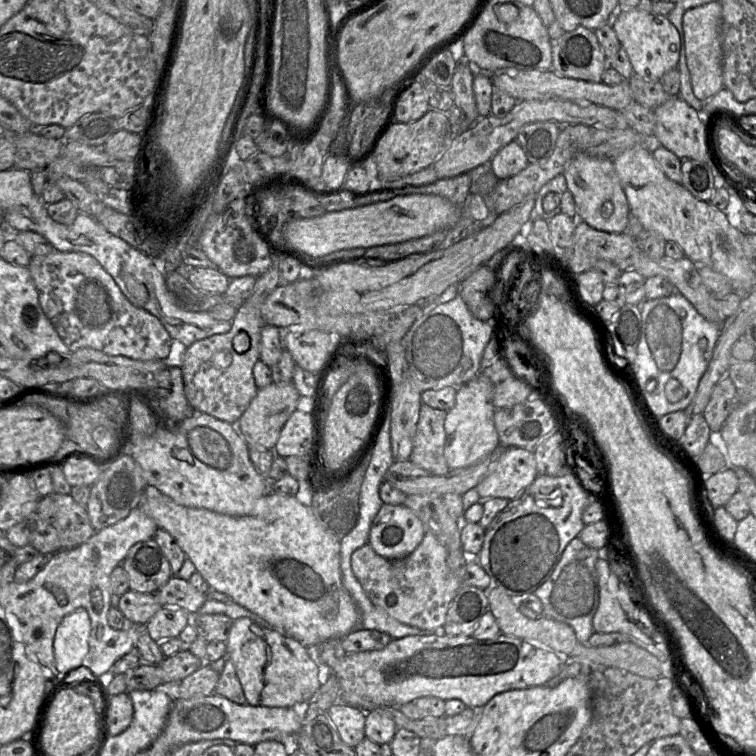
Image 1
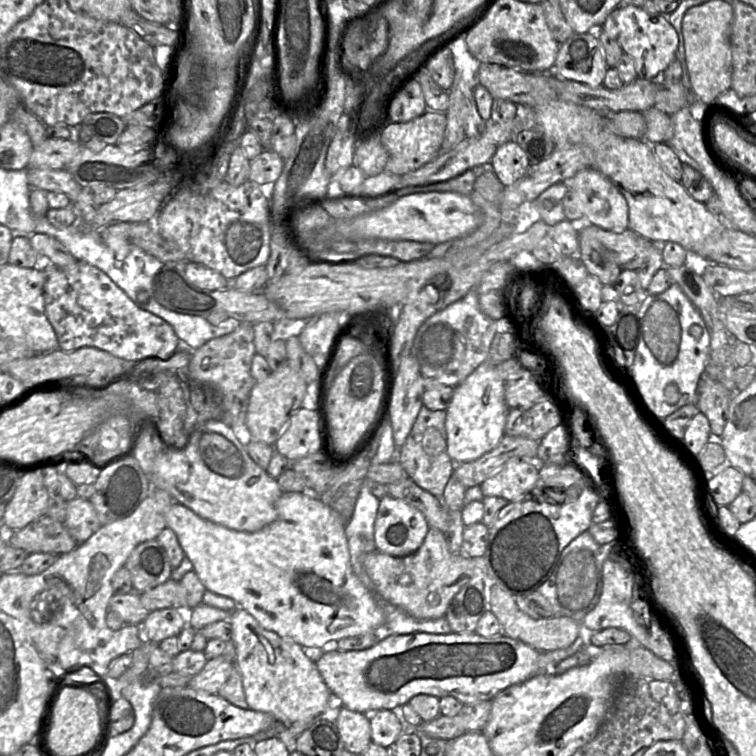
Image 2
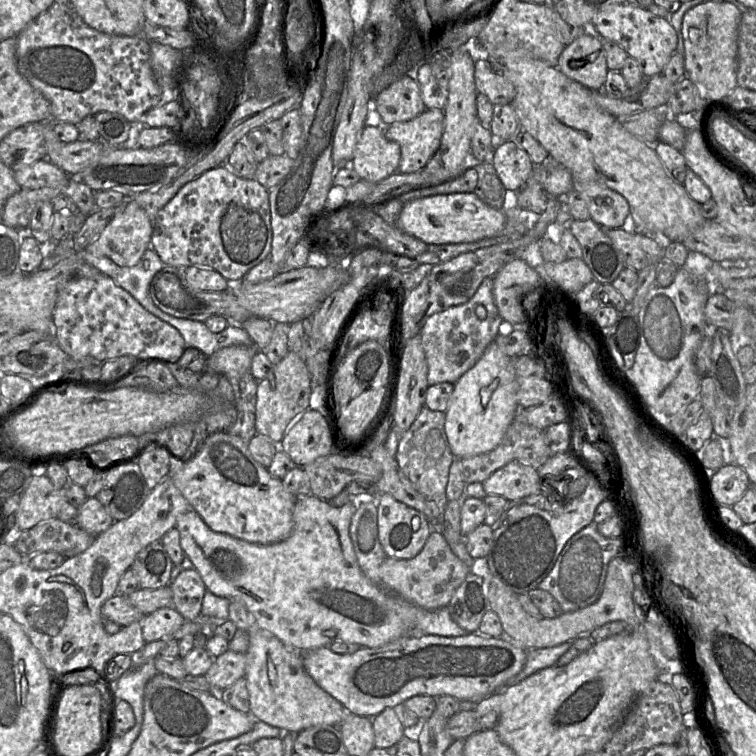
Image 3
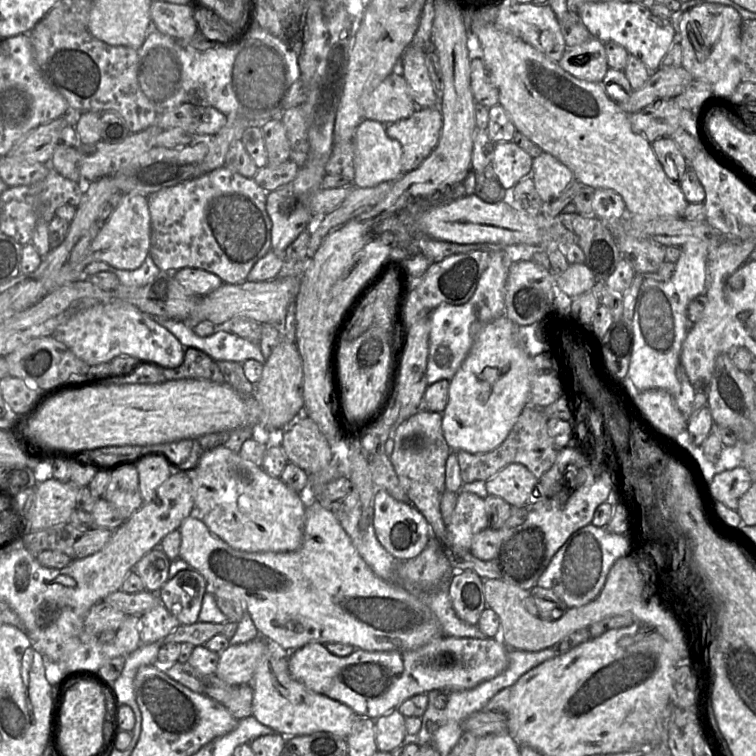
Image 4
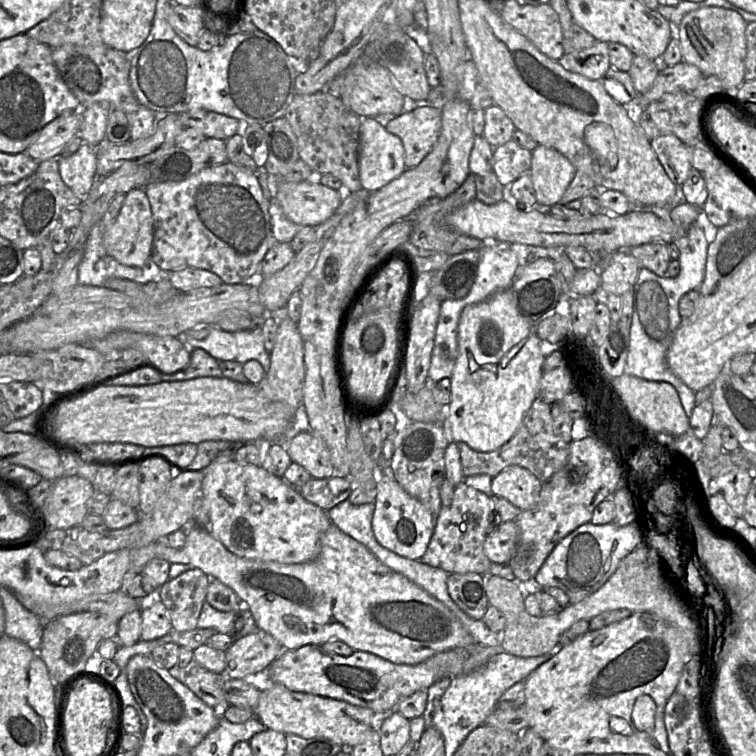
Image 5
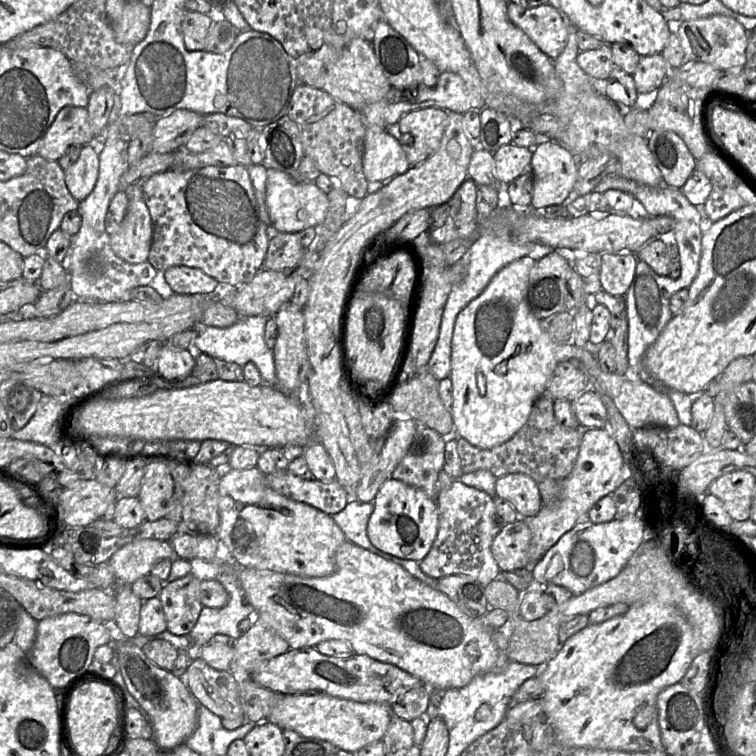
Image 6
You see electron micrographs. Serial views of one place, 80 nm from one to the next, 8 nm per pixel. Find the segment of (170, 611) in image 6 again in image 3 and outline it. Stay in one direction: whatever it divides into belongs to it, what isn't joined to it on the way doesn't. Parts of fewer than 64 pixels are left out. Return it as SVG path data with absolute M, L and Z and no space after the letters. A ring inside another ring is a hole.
M193 568L183 570L169 583L172 590L172 607L185 621L195 620L201 611L204 593L207 590L199 573Z

